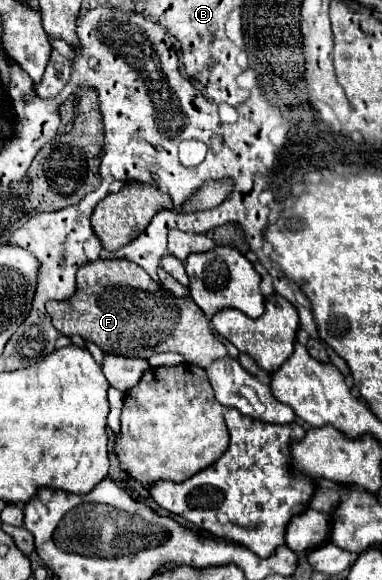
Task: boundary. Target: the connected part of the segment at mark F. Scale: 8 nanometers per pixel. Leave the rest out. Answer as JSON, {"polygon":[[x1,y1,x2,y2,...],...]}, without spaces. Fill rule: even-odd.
{"polygon":[[88,262,76,272,76,280,78,288,72,298,46,304,52,326,64,336,78,334,100,346,106,354,118,356,150,358,162,352,176,352,182,354,186,362,200,368,208,368,214,360,228,354,224,342,212,332,212,326,206,322,202,310,192,302,192,298,178,300,134,262]]}

